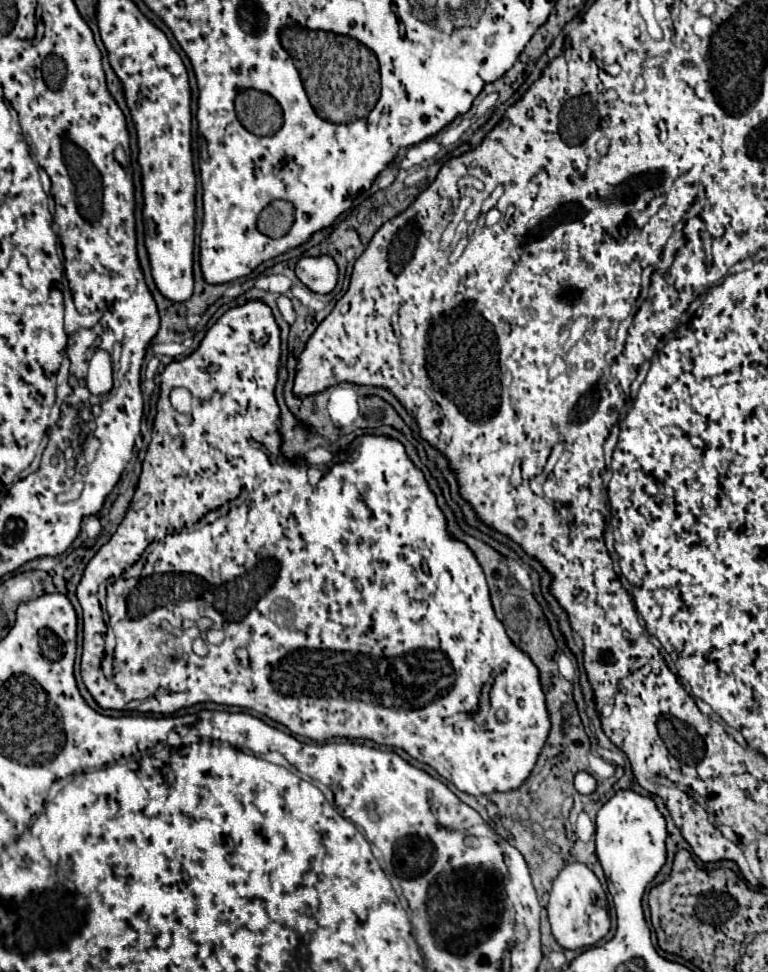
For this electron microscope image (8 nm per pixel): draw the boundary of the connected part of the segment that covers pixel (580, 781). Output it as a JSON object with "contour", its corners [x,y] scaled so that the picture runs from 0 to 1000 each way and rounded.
{"contour":[[[751,795],[751,799],[749,799],[749,812],[754,816],[770,818],[775,814],[775,810],[777,810],[777,803],[775,803],[772,797],[767,797],[767,795]]]}

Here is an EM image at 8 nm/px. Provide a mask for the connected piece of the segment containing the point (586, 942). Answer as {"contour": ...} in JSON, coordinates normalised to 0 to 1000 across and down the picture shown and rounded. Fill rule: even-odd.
{"contour":[[[743,888],[725,900],[725,904],[720,906],[712,937],[720,964],[733,976],[749,978],[759,974],[772,974],[780,966],[785,966],[793,960],[788,917],[775,898],[759,888]]]}

